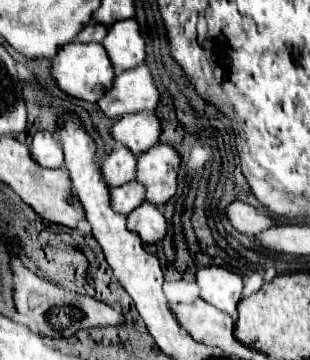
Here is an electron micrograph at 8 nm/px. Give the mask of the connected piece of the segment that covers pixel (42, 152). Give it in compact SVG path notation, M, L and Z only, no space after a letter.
M40 130L34 134L32 144L30 144L30 154L34 156L34 162L38 162L44 168L60 168L64 162L60 144L46 130Z

